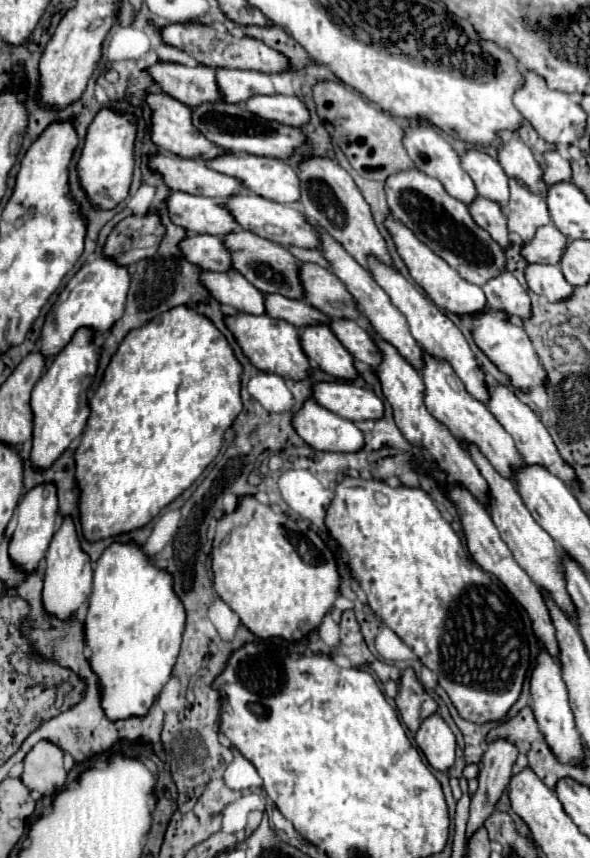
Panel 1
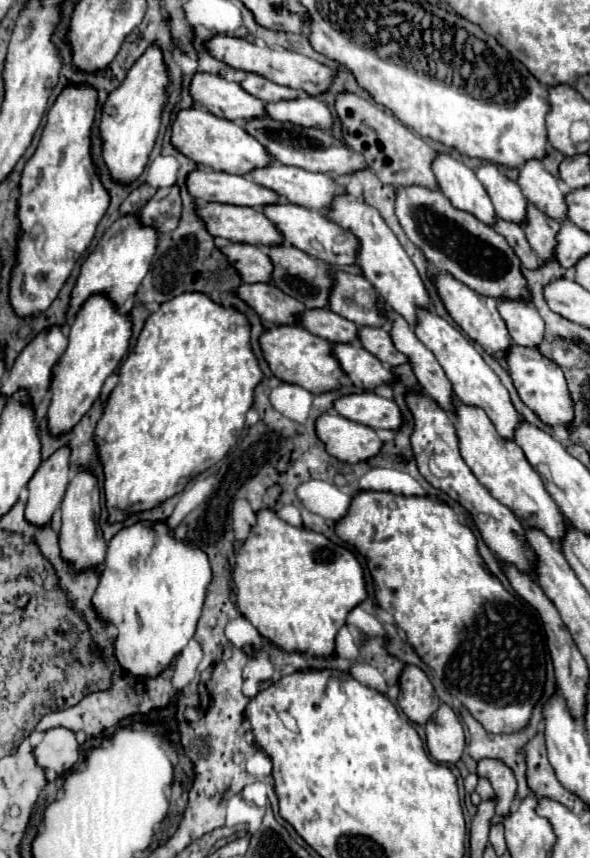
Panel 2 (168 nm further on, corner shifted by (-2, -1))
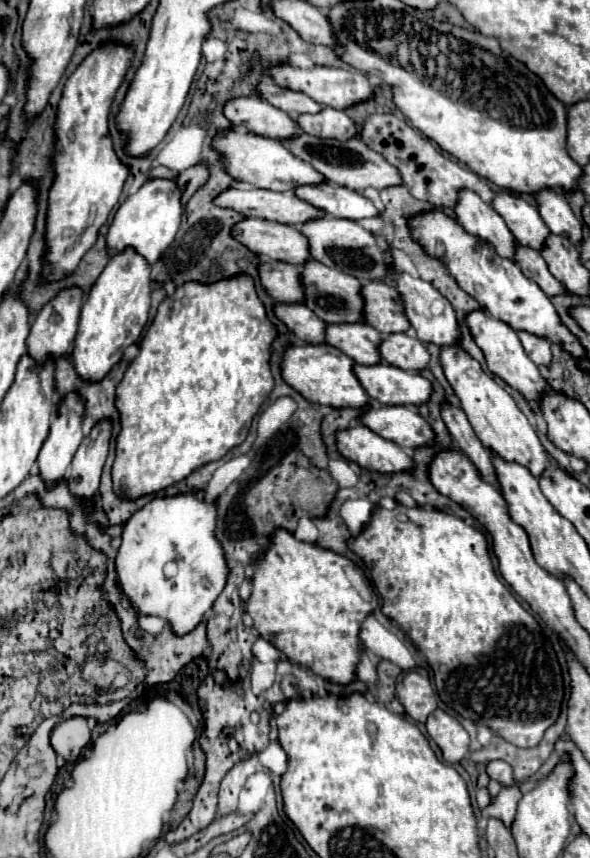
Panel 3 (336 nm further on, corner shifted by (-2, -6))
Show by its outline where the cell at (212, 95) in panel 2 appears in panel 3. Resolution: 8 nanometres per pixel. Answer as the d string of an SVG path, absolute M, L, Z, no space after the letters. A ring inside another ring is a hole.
M257 95L227 101L225 117L233 125L243 125L255 135L279 141L283 141L283 137L295 137L295 133L299 131L299 125L293 117Z

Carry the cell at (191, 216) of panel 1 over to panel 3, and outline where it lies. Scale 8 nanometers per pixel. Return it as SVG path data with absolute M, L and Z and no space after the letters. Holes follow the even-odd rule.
M247 217L233 227L233 237L267 259L285 261L297 267L303 267L303 261L311 259L307 237L297 227L277 221Z

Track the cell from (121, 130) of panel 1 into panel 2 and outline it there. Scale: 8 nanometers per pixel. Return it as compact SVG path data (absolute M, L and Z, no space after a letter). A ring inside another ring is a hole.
M151 46L129 70L123 84L113 90L105 104L103 114L99 122L99 136L101 136L101 148L103 148L103 160L109 168L111 178L117 184L133 184L143 174L149 152L153 150L159 124L161 124L161 110L165 106L165 84L167 68L161 56L161 50Z

